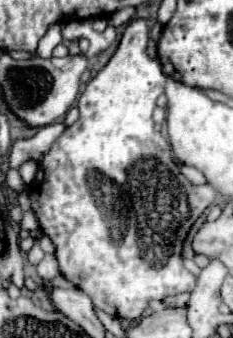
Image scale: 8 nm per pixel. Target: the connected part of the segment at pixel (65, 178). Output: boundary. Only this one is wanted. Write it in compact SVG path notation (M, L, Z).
M131 19L113 57L87 83L79 97L79 119L53 143L29 187L41 231L55 243L61 273L85 291L99 309L129 321L137 321L151 299L191 293L195 289L195 275L183 267L181 247L189 227L217 197L211 185L193 185L181 175L171 155L171 145L153 127L151 115L157 97L165 89L167 75L159 61L147 55L147 43L147 19Z

